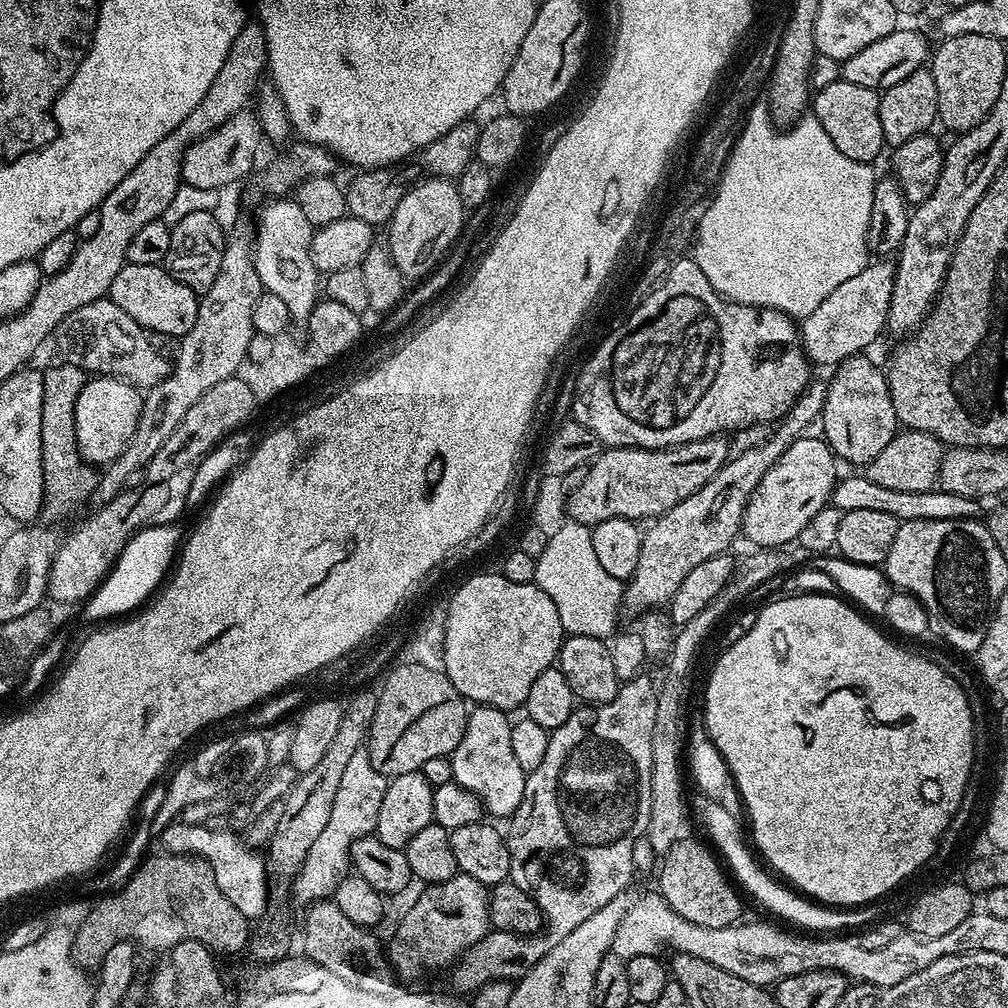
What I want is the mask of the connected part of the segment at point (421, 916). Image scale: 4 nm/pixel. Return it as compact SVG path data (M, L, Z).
M457 874L446 882L425 887L423 891L401 918L392 941L386 944L388 963L401 981L416 980L439 968L451 969L469 948L490 931L489 889L474 878Z

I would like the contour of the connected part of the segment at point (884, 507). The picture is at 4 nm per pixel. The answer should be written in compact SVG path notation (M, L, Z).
M866 474L848 476L845 480L844 477L837 479L830 504L831 507L843 513L854 510L878 510L879 513L892 514L900 522L905 520L966 520L981 515L981 505L964 496L941 492L936 488L925 492L922 490L890 490L887 486L877 486L875 482L870 482Z

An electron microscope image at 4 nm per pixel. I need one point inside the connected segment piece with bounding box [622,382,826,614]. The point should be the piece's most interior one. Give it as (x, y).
(703, 526)

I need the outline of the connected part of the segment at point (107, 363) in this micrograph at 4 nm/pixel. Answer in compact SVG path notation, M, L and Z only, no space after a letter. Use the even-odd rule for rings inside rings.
M107 298L74 310L56 329L55 340L63 363L78 366L97 377L116 377L139 390L153 388L170 374L170 362L154 350L145 329L122 306L114 306Z

